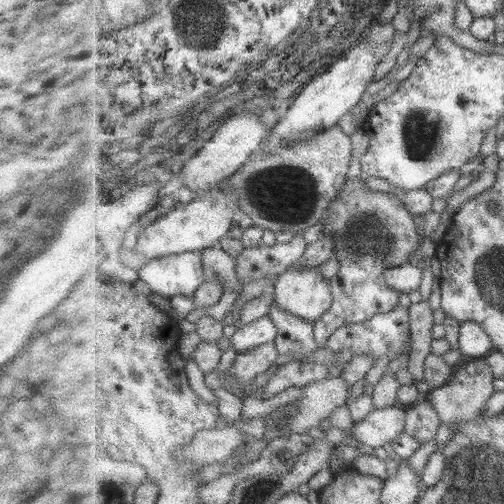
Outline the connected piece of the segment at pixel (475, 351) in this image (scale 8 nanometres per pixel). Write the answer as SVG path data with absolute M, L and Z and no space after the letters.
M466 321L460 326L459 348L466 356L486 358L495 351L494 340L482 323Z

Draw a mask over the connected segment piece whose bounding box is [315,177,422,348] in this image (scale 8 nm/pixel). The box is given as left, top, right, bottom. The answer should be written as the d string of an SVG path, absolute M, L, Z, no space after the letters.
M365 177L360 180L348 178L347 187L327 214L324 237L334 239L336 256L342 268L331 281L335 296L333 305L315 322L316 340L322 348L327 346L332 335L340 328L363 323L400 306L400 291L387 282L388 269L408 264L410 254L420 250L422 244L416 215L408 210L402 195L390 189L372 192Z

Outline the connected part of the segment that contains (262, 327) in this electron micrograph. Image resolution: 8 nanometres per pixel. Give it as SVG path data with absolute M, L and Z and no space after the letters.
M265 316L238 329L232 336L232 346L239 353L254 351L255 348L276 341L279 332L279 325L272 320L272 316Z

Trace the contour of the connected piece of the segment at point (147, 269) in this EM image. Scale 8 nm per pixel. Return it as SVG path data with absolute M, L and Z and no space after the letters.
M184 252L151 260L138 272L154 293L162 297L196 296L207 281L202 252Z

